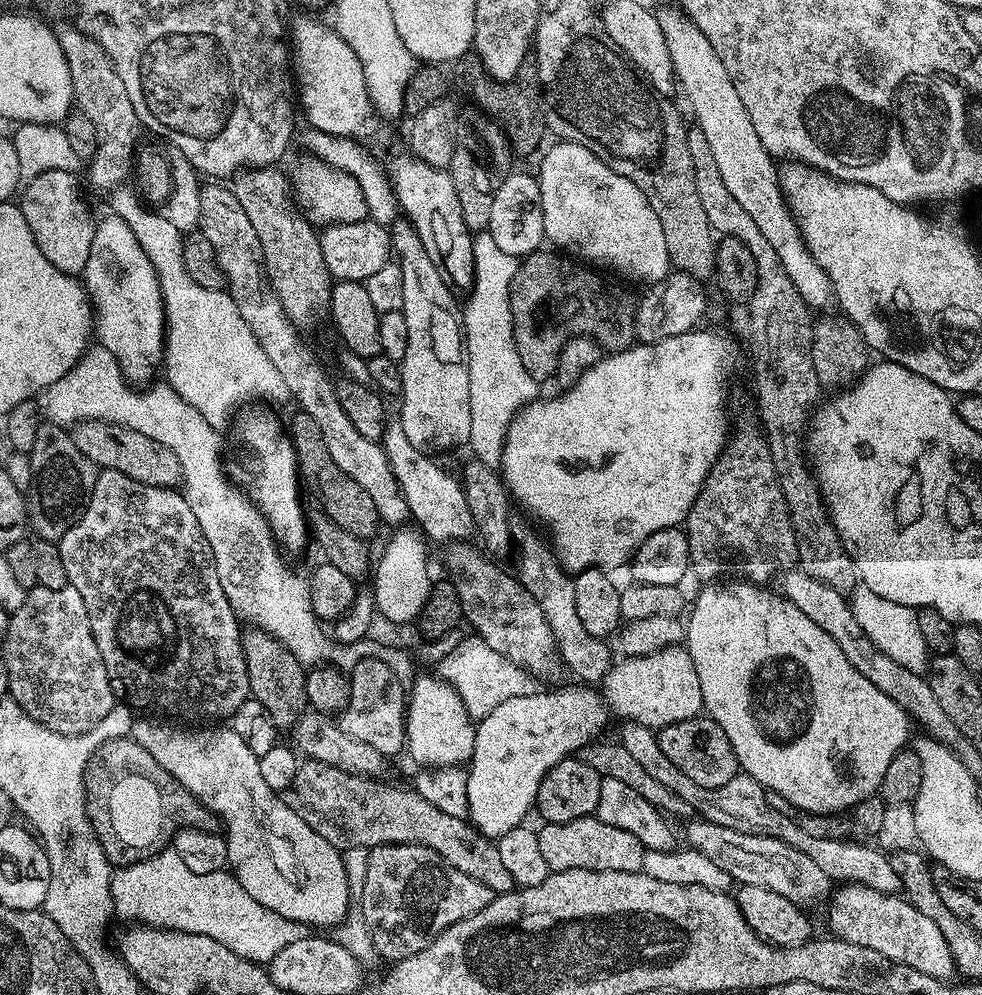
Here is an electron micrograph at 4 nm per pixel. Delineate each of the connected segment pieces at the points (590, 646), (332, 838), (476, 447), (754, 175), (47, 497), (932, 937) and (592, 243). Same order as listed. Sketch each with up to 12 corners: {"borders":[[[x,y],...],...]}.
{"borders":[[[526,523],[515,571],[542,606],[565,669],[599,685],[614,663],[582,627],[574,579]],[[305,759],[282,793],[330,846],[434,850],[493,894],[495,843],[412,786]],[[475,233],[462,304],[471,455],[499,469],[537,399],[510,310],[520,260]],[[655,9],[722,182],[809,309],[833,303],[722,58]],[[38,426],[27,455],[31,531],[58,542],[88,503],[97,466],[67,427]],[[844,882],[835,939],[953,979],[942,930],[903,895]],[[560,140],[541,158],[544,239],[654,285],[672,259],[630,178]]]}

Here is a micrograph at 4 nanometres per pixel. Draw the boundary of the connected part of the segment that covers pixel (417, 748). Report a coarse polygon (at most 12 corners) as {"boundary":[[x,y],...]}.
{"boundary":[[417,675],[406,700],[407,755],[471,761],[476,724],[462,698]]}

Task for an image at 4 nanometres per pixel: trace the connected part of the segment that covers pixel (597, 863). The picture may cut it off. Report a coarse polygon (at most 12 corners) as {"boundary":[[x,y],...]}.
{"boundary":[[595,815],[544,824],[549,872],[645,871],[634,834]]}

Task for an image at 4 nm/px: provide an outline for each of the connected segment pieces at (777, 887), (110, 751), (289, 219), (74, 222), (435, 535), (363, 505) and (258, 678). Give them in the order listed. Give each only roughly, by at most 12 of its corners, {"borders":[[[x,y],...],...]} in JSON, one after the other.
{"borders":[[[703,818],[687,847],[737,885],[766,886],[801,906],[833,880],[786,842]],[[137,740],[84,771],[94,834],[114,866],[149,860],[183,828],[220,832]],[[276,166],[230,187],[297,329],[329,311],[317,229]],[[48,170],[18,203],[46,260],[81,275],[96,233],[77,175]],[[387,421],[382,447],[415,527],[471,541],[463,483]],[[310,414],[290,435],[296,467],[319,507],[350,535],[382,521],[370,494],[338,470]],[[241,635],[251,699],[282,730],[308,708],[306,668],[283,639]]]}

